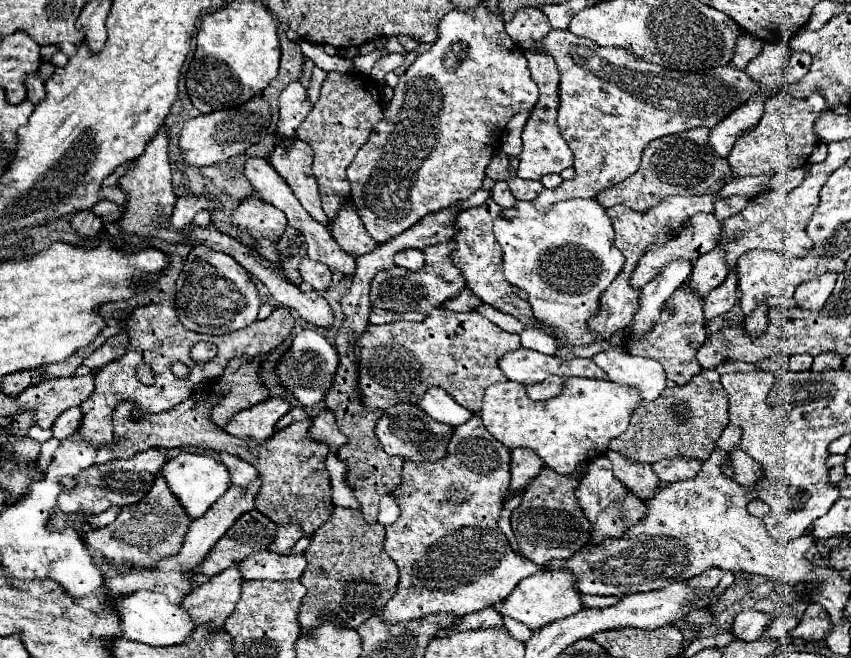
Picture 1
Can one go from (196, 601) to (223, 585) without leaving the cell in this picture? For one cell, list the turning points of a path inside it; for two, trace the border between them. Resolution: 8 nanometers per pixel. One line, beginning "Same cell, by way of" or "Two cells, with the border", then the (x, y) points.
Same cell, by way of (208, 592)

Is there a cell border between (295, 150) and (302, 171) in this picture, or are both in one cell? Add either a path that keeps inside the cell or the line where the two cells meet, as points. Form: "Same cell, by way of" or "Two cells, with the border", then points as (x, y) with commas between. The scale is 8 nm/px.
Same cell, by way of (292, 161)

